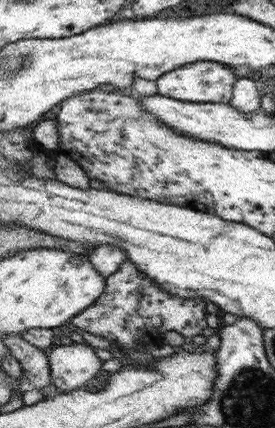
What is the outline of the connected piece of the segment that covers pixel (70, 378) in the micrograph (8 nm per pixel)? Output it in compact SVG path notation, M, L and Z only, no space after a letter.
M74 342L70 345L61 345L53 347L49 350L49 358L52 364L52 373L55 385L60 393L70 393L71 391L80 389L96 383L96 381L105 375L102 367L104 360L100 359L100 355L96 353L94 346Z

